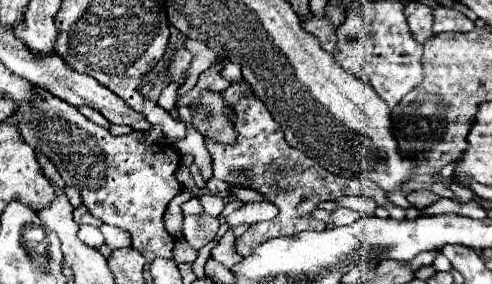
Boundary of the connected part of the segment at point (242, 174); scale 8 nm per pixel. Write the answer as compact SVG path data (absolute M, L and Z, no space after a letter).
M243 81L231 83L223 93L225 103L231 107L231 123L233 129L237 131L237 137L229 145L221 145L213 139L205 139L207 151L211 153L211 165L213 165L213 177L227 181L229 185L241 185L241 187L251 187L263 193L263 197L279 207L279 215L255 223L249 227L249 231L243 237L237 237L235 241L235 251L241 257L247 257L253 253L257 245L261 245L267 239L273 237L285 237L285 235L295 235L305 229L309 231L323 231L325 223L315 219L311 213L319 207L323 201L335 201L345 195L367 195L373 197L379 205L387 207L387 195L385 191L379 189L377 183L371 183L367 177L355 177L355 179L345 179L339 175L333 175L325 171L317 161L307 157L305 153L293 149L287 145L281 127L273 119L273 115L267 111L267 107L259 101L257 95L251 93L251 87Z

